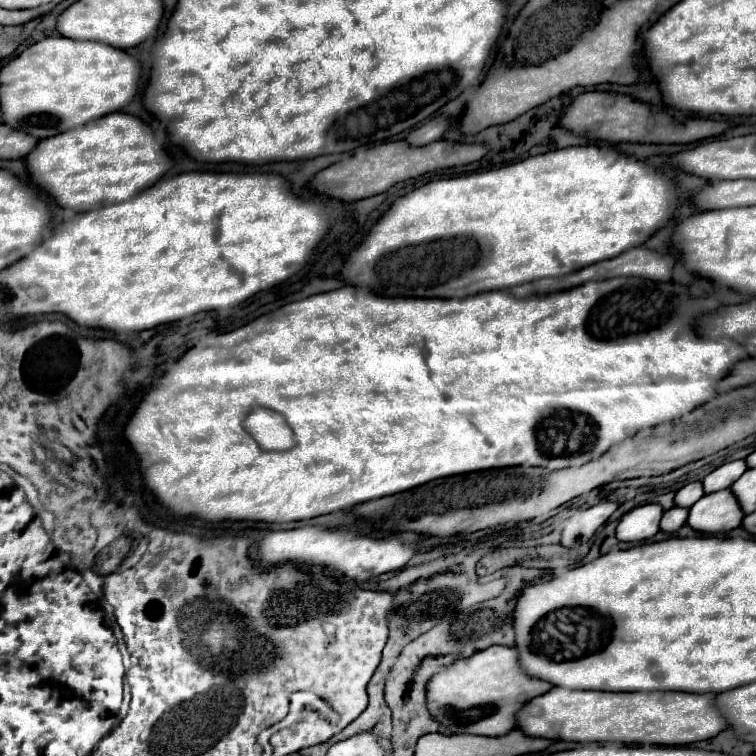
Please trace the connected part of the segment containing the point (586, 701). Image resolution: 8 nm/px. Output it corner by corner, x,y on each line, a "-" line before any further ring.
554,687
528,701
516,713
516,729
528,737
544,737
572,743
638,743
638,745
688,745
710,739
724,729
720,713
712,709
712,693
606,693
568,691

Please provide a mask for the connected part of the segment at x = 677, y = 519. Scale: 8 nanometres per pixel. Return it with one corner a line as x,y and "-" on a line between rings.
672,507
670,511
664,513
664,517
660,521
660,531
664,531
664,533
676,533
686,523
686,517
688,517
688,509
684,509
684,507

